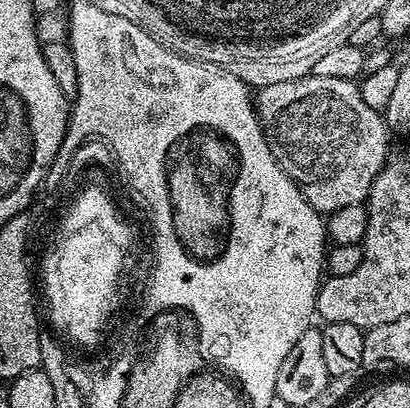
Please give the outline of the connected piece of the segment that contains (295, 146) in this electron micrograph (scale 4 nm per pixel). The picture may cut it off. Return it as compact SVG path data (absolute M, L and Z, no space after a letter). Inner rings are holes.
M310 74L293 81L277 81L277 85L265 85L254 92L253 106L255 114L259 116L259 124L263 127L265 145L271 151L272 160L278 163L279 169L285 172L299 186L299 192L303 194L305 201L309 201L309 205L313 205L315 211L330 213L341 209L344 205L357 205L366 200L367 194L371 192L371 186L377 177L377 173L387 161L389 154L387 134L389 134L389 128L386 118L380 112L369 109L369 105L365 105L365 101L361 101L361 93L352 80L342 79L341 77L317 77Z

